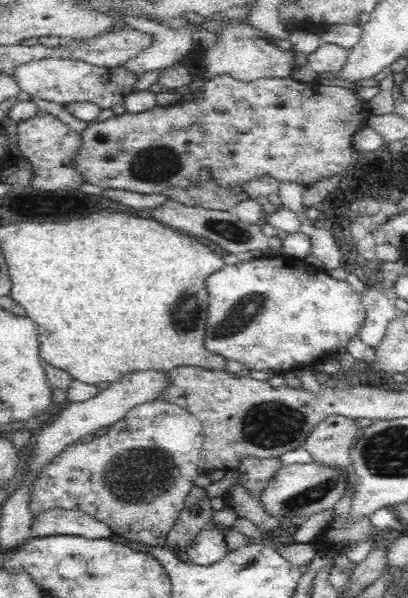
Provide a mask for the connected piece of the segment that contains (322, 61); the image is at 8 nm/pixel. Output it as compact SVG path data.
M322 43L315 52L308 55L308 63L304 70L296 76L303 80L311 80L315 74L332 76L345 62L348 49L335 43Z

